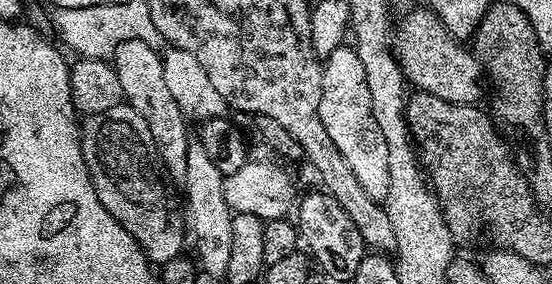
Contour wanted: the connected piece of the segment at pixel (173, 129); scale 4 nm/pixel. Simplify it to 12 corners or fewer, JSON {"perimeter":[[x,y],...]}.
{"perimeter":[[121,42],[123,99],[149,126],[171,178],[187,173],[187,127],[162,55]]}

